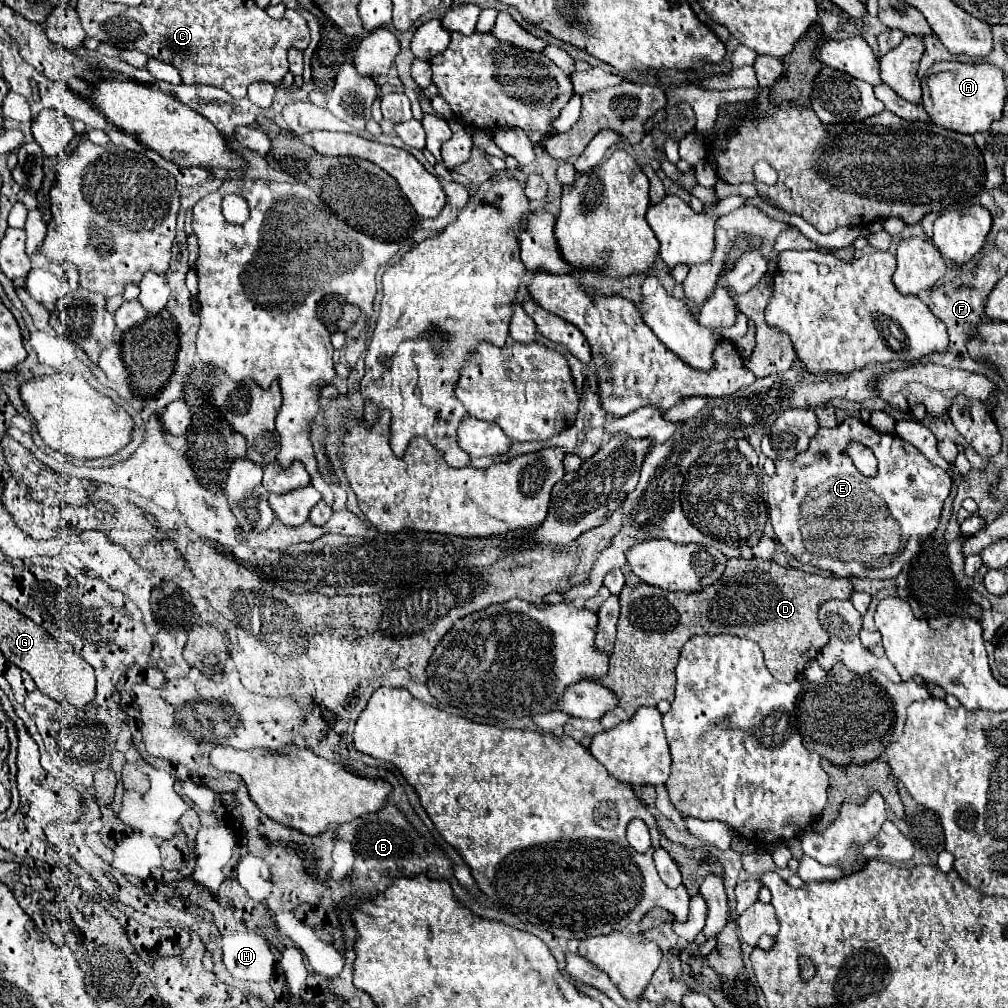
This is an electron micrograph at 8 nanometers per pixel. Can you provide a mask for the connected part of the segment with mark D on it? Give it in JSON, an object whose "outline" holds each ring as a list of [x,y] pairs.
{"outline":[[[730,558],[726,564],[724,574],[716,584],[710,584],[708,588],[700,592],[668,592],[662,588],[652,588],[644,584],[636,574],[626,574],[626,584],[620,594],[620,618],[618,618],[618,634],[614,642],[614,650],[610,656],[610,668],[608,674],[600,684],[612,688],[618,692],[620,706],[616,712],[608,712],[604,720],[604,728],[614,728],[620,722],[632,718],[636,714],[636,708],[642,706],[656,706],[660,700],[674,700],[674,684],[676,684],[676,664],[682,646],[688,638],[696,634],[734,634],[754,640],[766,660],[766,666],[770,674],[780,682],[792,682],[796,676],[804,672],[804,666],[818,656],[818,652],[828,644],[828,634],[818,622],[818,606],[826,600],[838,598],[846,600],[852,592],[852,584],[848,578],[824,578],[816,574],[808,574],[802,570],[796,570],[792,566],[780,566],[772,560],[762,558]]]}

